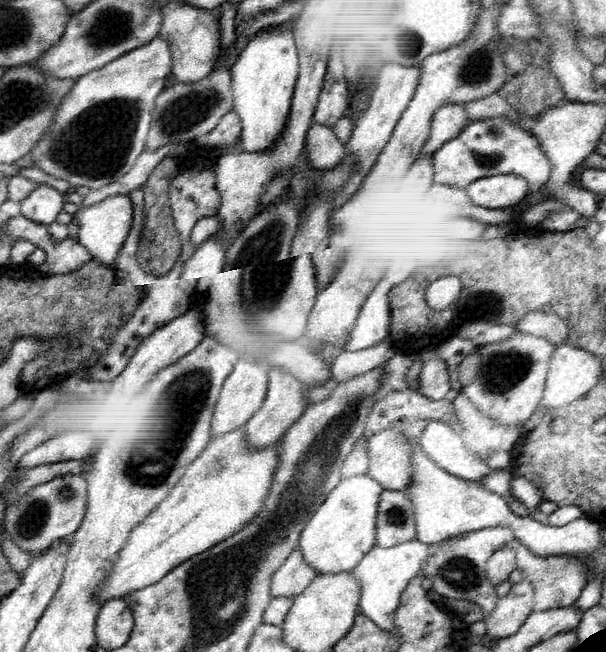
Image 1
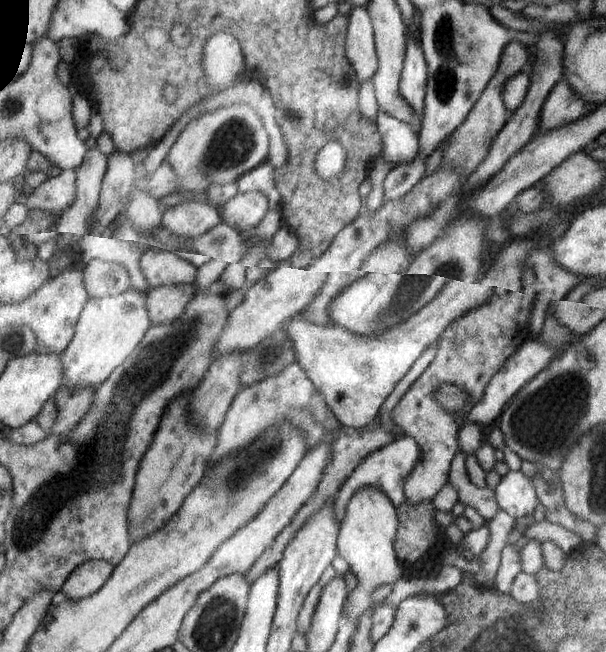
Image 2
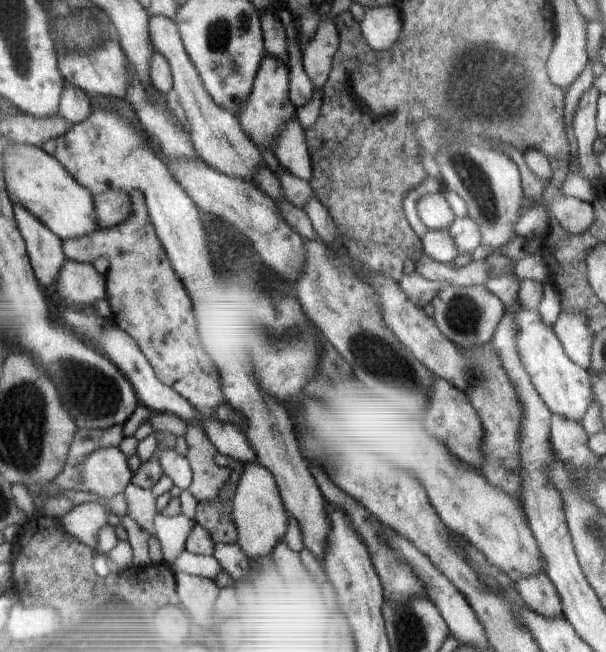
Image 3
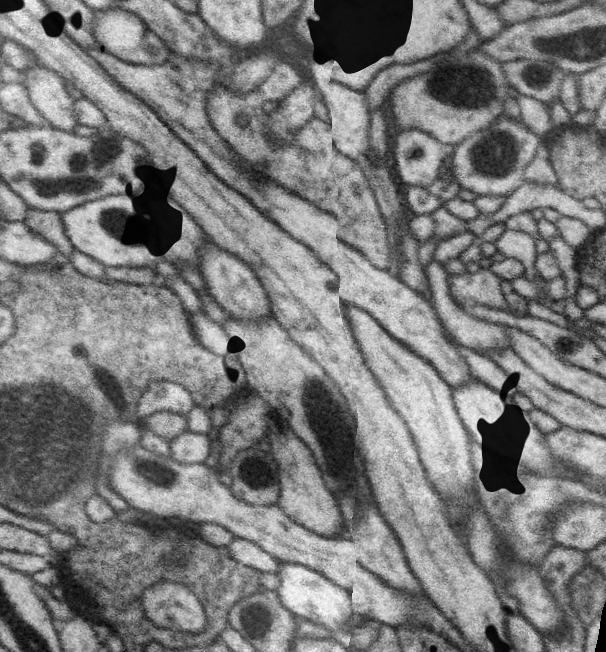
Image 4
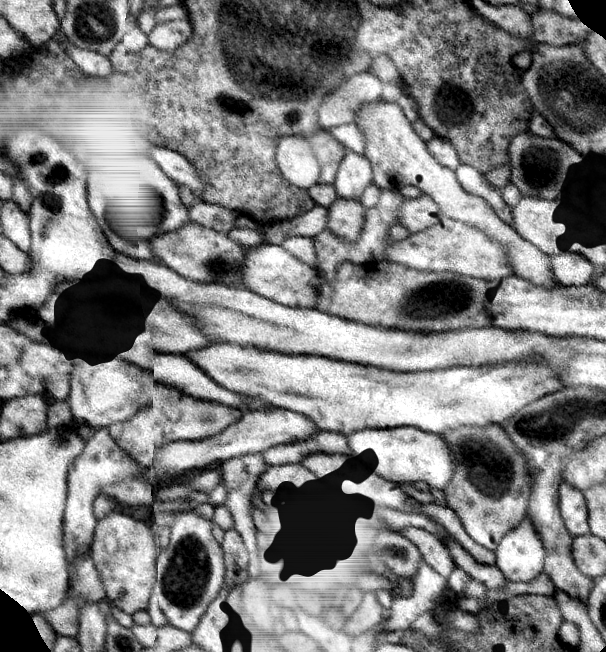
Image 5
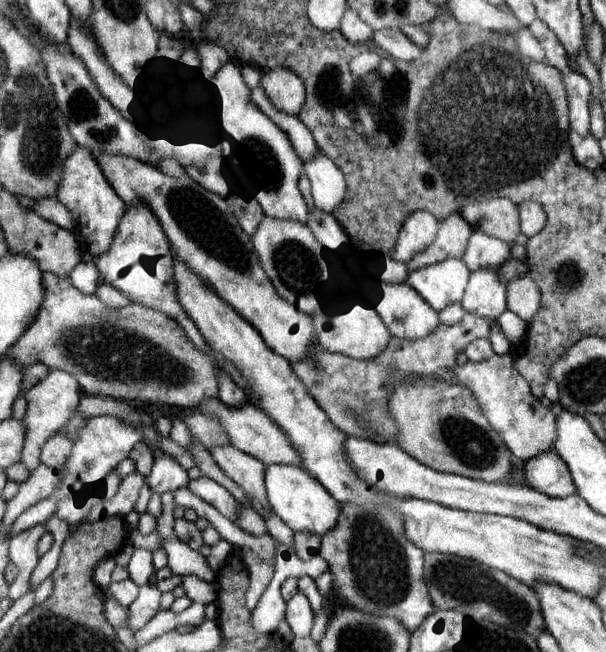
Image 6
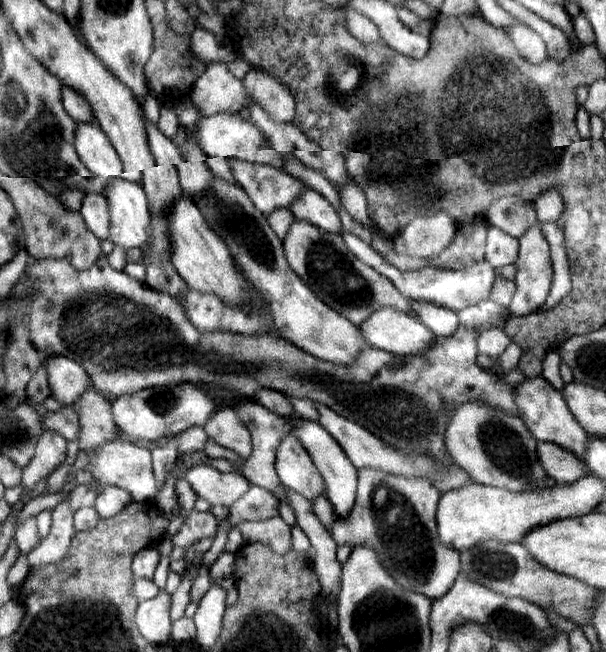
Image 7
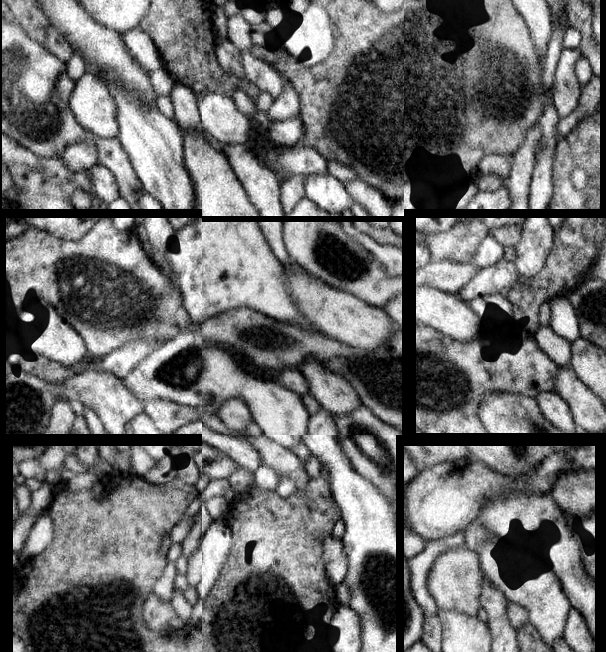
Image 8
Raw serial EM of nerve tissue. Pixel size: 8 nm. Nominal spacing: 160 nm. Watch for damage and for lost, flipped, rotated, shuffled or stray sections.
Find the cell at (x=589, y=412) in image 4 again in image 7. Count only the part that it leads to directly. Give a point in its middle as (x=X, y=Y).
(x=227, y=429)

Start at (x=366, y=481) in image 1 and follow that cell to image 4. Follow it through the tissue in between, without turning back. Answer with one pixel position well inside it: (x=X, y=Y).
(x=305, y=594)

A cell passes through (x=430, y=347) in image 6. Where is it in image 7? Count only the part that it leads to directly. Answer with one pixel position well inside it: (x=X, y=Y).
(x=129, y=337)

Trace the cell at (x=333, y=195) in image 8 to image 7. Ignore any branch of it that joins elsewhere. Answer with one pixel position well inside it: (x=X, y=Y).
(x=312, y=206)

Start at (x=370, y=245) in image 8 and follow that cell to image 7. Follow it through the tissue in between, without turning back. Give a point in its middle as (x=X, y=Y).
(x=452, y=289)

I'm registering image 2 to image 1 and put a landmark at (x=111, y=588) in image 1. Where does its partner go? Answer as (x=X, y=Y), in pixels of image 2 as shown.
(x=126, y=565)

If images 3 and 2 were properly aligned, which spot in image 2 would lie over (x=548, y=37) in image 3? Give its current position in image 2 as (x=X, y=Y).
(x=137, y=36)

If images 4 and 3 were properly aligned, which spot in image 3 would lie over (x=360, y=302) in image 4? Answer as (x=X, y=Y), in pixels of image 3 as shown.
(x=256, y=374)

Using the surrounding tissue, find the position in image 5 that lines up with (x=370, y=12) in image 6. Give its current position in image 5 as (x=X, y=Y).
(x=135, y=20)

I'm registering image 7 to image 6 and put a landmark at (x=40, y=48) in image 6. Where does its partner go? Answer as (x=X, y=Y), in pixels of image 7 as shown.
(x=34, y=41)

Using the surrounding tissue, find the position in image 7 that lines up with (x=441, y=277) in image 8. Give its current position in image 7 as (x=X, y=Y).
(x=440, y=316)

